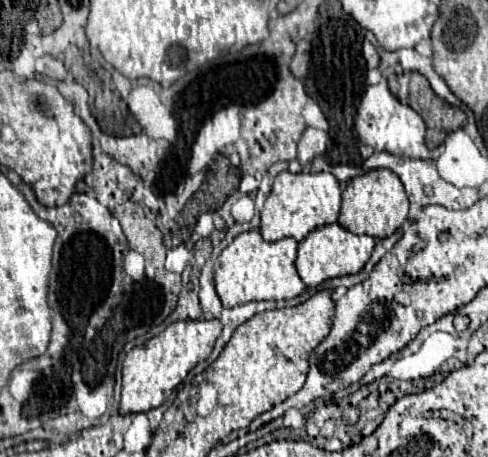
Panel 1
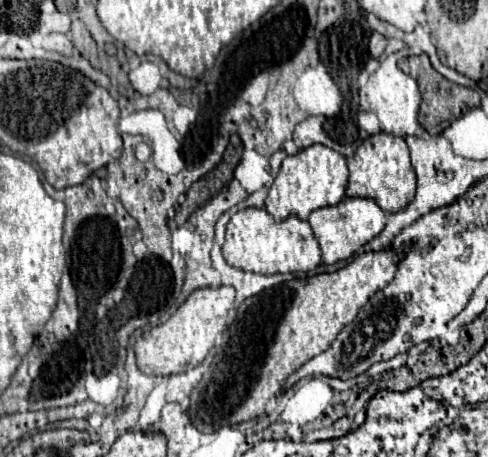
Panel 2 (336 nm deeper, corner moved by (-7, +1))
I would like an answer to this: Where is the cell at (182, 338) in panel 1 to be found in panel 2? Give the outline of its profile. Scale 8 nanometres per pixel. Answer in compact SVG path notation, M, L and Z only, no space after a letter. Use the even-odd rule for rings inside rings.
M220 286L218 290L200 288L194 290L186 302L160 326L144 332L136 344L136 364L142 374L148 376L172 376L202 364L206 354L216 342L216 336L226 328L226 314L234 304L234 290L230 286Z

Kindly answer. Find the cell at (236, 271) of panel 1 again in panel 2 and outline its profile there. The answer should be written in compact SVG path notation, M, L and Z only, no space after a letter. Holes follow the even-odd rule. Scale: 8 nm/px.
M248 208L236 212L230 218L222 252L226 262L234 268L264 276L310 272L320 264L320 246L312 234L310 224L296 216L290 216L284 222L274 222L274 218L264 208Z

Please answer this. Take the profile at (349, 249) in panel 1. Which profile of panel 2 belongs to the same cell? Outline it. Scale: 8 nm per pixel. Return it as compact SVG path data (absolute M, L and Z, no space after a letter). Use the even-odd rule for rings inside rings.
M344 198L338 206L326 206L318 208L310 214L308 224L312 226L312 232L320 244L322 250L322 262L334 264L340 260L348 260L352 254L356 254L364 244L368 244L372 238L376 238L386 224L386 212L380 210L380 206L374 200L368 198Z

